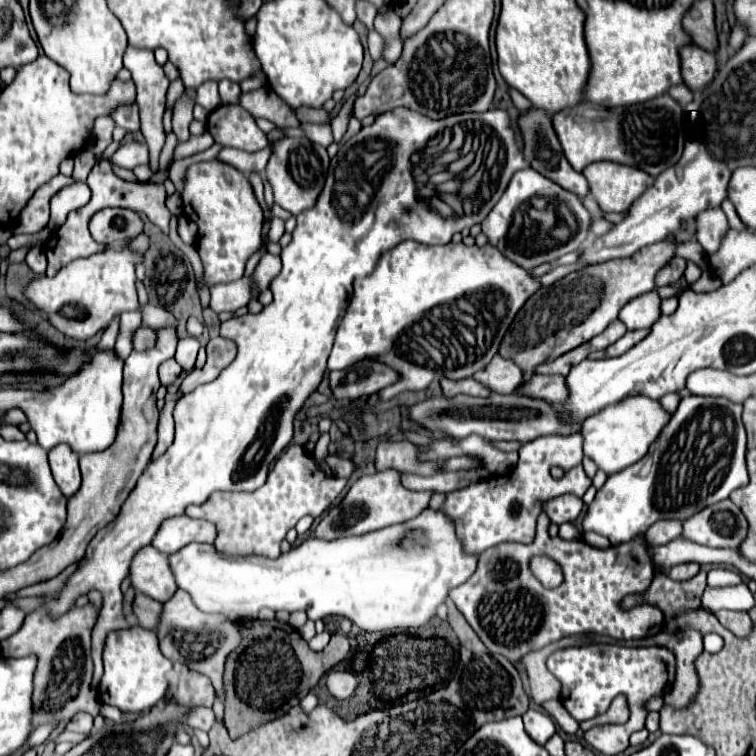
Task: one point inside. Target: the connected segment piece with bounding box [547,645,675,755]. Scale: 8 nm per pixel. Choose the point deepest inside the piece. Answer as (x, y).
(590, 676)

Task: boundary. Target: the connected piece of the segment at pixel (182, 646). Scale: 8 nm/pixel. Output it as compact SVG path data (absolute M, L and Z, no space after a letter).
M177 589L175 595L167 603L163 603L159 627L155 629L155 633L159 637L161 653L167 659L185 663L193 671L207 675L211 679L211 683L215 685L219 697L223 699L223 685L221 683L223 683L225 657L241 643L241 633L233 621L229 621L223 615L209 615L209 613L199 611L187 593Z

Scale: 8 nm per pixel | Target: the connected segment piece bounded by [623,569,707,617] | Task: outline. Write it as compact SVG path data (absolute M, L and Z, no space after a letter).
M703 569L693 579L687 579L687 581L673 581L665 573L655 573L655 579L647 589L647 593L641 597L635 597L635 595L625 597L623 607L629 609L635 603L647 601L657 605L665 613L665 617L673 617L673 615L679 615L681 611L701 607L701 595L705 587L707 587L707 581L705 581Z

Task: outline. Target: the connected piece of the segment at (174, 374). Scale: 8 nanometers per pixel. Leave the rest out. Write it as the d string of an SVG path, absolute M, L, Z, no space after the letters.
M167 359L165 363L161 363L161 367L159 367L159 379L161 379L161 383L167 387L167 385L171 385L177 377L179 377L179 373L181 373L181 365L175 361L175 359Z

